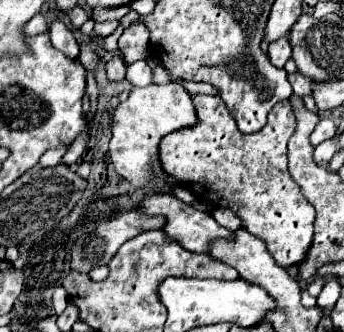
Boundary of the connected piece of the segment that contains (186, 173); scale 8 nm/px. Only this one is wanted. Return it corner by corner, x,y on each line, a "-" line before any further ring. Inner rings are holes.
193,95
193,105
197,109
199,123
191,129
179,129
175,133
169,133
161,141
159,159
165,173
177,177
189,191
195,193
199,201
211,203
213,207
227,207
233,213
237,213
243,219
243,227
267,243
267,249
277,261
277,265
281,267
301,265
307,259
309,245
313,243
315,209
301,195
301,189
297,187
297,183
291,179
287,171
287,141
295,131
295,115
291,111
289,101
277,103
275,109
269,113
267,125
253,135
245,135
237,129
235,123
229,125
225,121
225,119
231,119
231,115
225,111
225,103
219,101
217,97

